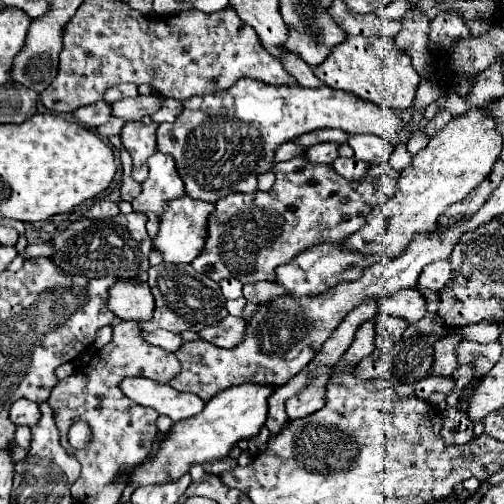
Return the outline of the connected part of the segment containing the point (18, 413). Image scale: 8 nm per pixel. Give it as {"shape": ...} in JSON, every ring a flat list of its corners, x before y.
{"shape":[[19,399,11,405,9,409,9,419,15,423,15,425,35,425,39,421,39,409,37,409,37,403,31,403,31,401,25,401,25,399]]}

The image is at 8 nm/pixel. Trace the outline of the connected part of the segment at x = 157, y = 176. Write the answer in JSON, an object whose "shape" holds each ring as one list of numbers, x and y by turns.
{"shape":[[155,153,147,159,149,177,141,183,141,193,131,201,135,211,141,213,157,213,161,215,165,209,165,201,173,197,181,197,185,193,185,185,175,169,175,161,169,155]]}

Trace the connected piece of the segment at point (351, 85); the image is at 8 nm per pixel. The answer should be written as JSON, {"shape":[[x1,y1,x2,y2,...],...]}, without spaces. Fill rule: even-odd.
{"shape":[[347,37,347,41,337,45,325,63,313,71,327,87,355,93,357,97,373,101,379,107,395,113,411,109,419,85,419,75,411,67,409,57,393,49,393,39,381,37]]}

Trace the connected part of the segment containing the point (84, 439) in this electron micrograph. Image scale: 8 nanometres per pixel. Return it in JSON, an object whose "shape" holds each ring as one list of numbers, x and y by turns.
{"shape":[[73,423,71,431,69,431,69,443,75,447,75,449,83,449,87,443,89,443,89,437,91,437,91,431,87,425,83,423]]}

